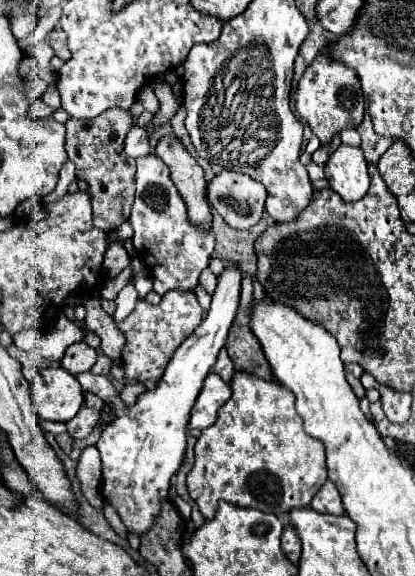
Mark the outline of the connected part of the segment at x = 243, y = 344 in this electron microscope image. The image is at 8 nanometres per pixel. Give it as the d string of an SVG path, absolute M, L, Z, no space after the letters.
M232 326L230 328L226 350L238 372L248 372L262 380L280 384L276 380L276 376L272 374L272 368L262 352L262 344L258 342L258 338L252 334L252 330L248 326Z

